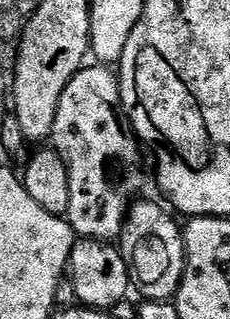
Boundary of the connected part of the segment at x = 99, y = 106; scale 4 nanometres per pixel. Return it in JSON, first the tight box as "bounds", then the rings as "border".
{"bounds":[50,66,144,241],"border":[[[95,66],[81,67],[80,72],[70,81],[70,85],[66,85],[66,93],[62,93],[58,101],[58,117],[54,117],[50,143],[62,157],[66,173],[70,177],[70,193],[66,197],[67,223],[80,239],[112,241],[123,231],[129,209],[137,196],[143,192],[140,190],[144,187],[144,159],[140,156],[140,140],[129,130],[122,118],[119,74],[111,66]]]}

